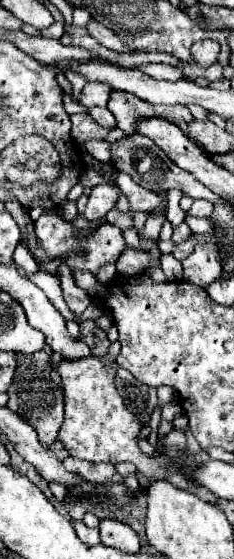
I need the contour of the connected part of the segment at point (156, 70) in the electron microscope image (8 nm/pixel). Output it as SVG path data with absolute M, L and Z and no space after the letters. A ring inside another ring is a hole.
M147 64L147 66L141 66L139 70L155 80L173 80L175 82L183 78L183 74L175 66L169 66L169 64Z

